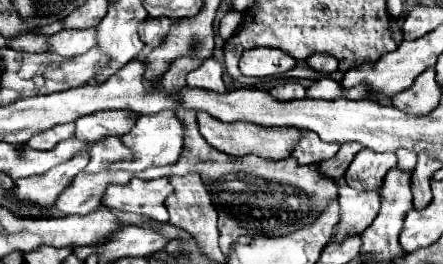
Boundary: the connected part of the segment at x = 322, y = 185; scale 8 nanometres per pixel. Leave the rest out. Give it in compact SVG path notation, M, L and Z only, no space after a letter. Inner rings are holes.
M177 110L177 118L185 126L185 146L183 146L179 162L175 162L171 166L163 166L163 168L149 168L149 170L143 170L143 172L133 174L133 176L149 180L149 174L159 174L159 176L185 176L189 172L201 174L203 184L207 186L207 192L211 194L217 212L231 214L231 216L239 218L243 228L245 228L243 236L253 236L253 238L257 238L257 236L285 236L285 234L295 232L299 228L305 228L307 224L313 224L315 218L321 216L321 212L327 210L327 198L331 198L331 200L337 198L337 182L331 178L323 178L317 164L299 166L295 162L295 158L261 160L255 156L241 156L241 158L227 156L227 154L215 150L213 146L209 146L205 142L205 138L201 138L193 110Z

